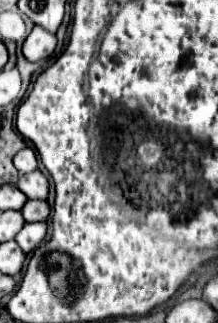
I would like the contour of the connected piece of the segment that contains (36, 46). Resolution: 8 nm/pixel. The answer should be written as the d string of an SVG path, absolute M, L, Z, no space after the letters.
M36 25L36 27L32 29L32 33L26 37L24 47L22 47L24 57L26 57L28 61L32 61L32 63L50 57L50 55L54 53L54 49L56 49L56 35L46 33L46 29L42 29L42 27L38 27L38 25Z

